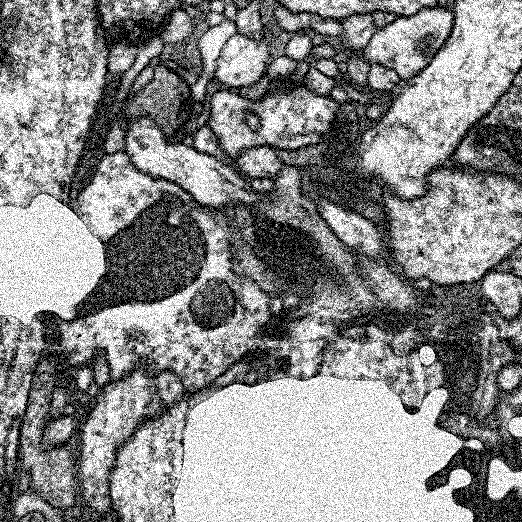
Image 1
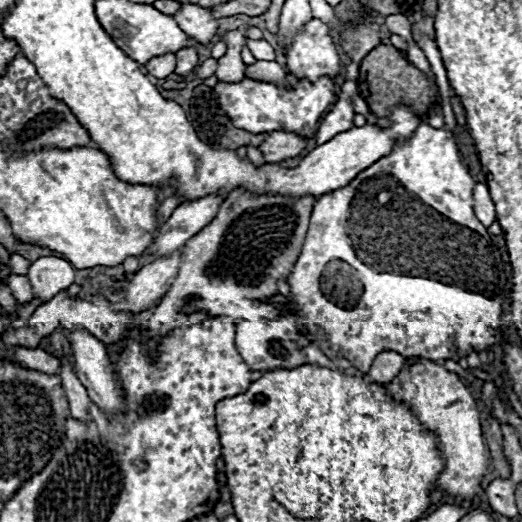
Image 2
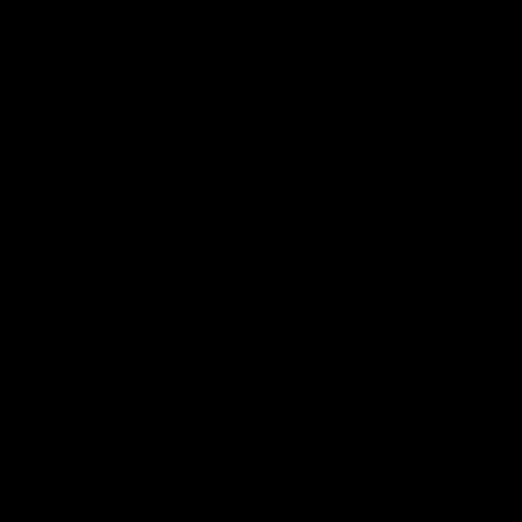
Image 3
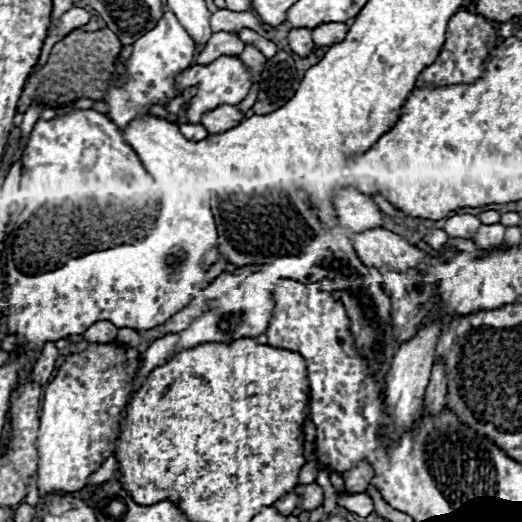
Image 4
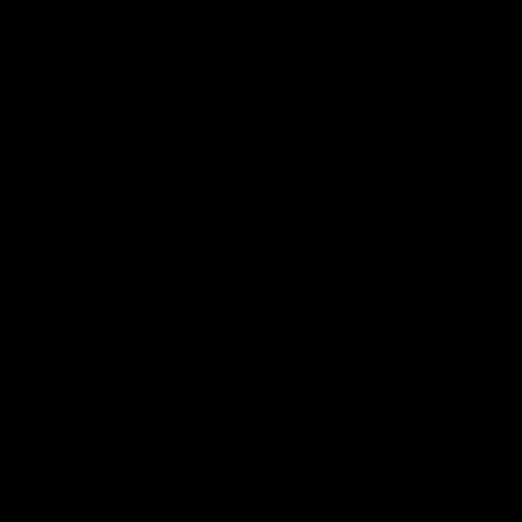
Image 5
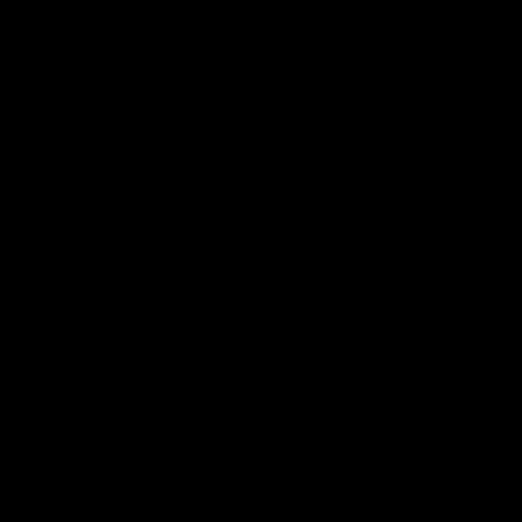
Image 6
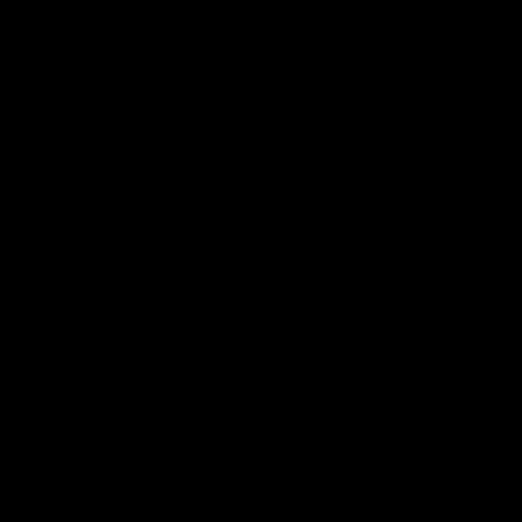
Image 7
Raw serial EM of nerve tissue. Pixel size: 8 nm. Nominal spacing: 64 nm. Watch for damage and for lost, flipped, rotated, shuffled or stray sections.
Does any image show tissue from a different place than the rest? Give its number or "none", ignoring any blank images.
none

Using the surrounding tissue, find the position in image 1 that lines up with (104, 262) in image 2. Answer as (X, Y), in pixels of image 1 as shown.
(447, 277)

